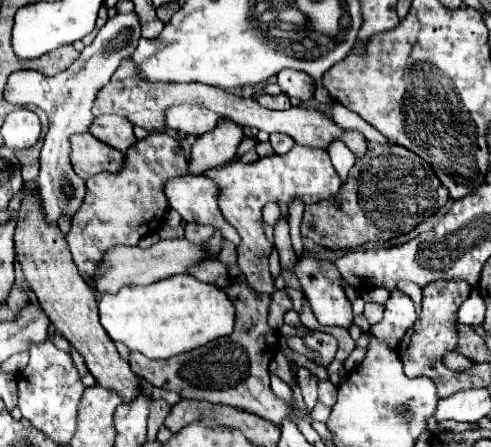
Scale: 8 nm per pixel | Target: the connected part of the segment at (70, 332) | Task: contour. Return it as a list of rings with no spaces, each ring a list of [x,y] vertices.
[[[24,186],[20,216],[16,224],[16,258],[24,270],[30,290],[36,294],[40,306],[48,314],[50,322],[60,330],[60,334],[82,354],[88,372],[96,382],[108,390],[118,392],[124,398],[124,404],[132,402],[140,392],[142,378],[130,370],[130,364],[118,354],[114,342],[108,338],[106,330],[100,324],[96,298],[92,288],[84,278],[80,278],[76,264],[72,262],[64,234],[56,222],[44,222],[44,210],[40,206],[38,190],[26,190]]]

